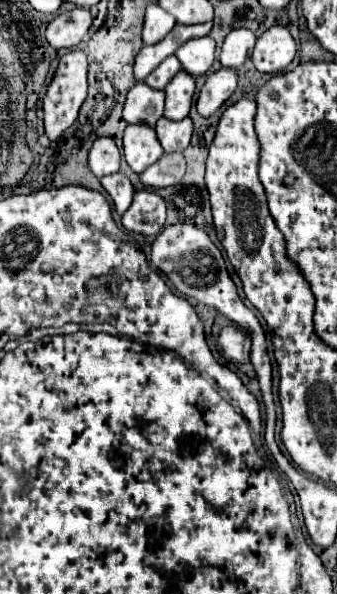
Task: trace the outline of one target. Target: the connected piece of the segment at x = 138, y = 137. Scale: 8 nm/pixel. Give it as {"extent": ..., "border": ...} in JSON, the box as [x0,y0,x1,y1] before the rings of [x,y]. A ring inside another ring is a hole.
{"extent":[124,125,162,173],"border":[[[128,125],[124,129],[124,159],[126,163],[132,167],[132,171],[142,173],[144,169],[148,169],[152,163],[156,163],[162,157],[162,145],[156,139],[156,131],[152,127],[146,125]]]}

